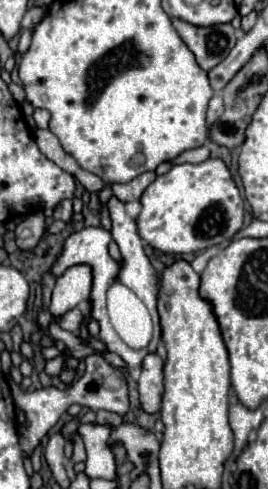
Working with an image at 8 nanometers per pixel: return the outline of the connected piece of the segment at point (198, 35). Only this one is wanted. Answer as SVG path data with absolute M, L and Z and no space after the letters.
M172 19L172 25L178 31L180 39L186 43L186 47L194 53L196 63L206 71L216 67L236 43L236 33L230 23L196 27L196 25L188 25L186 21Z

